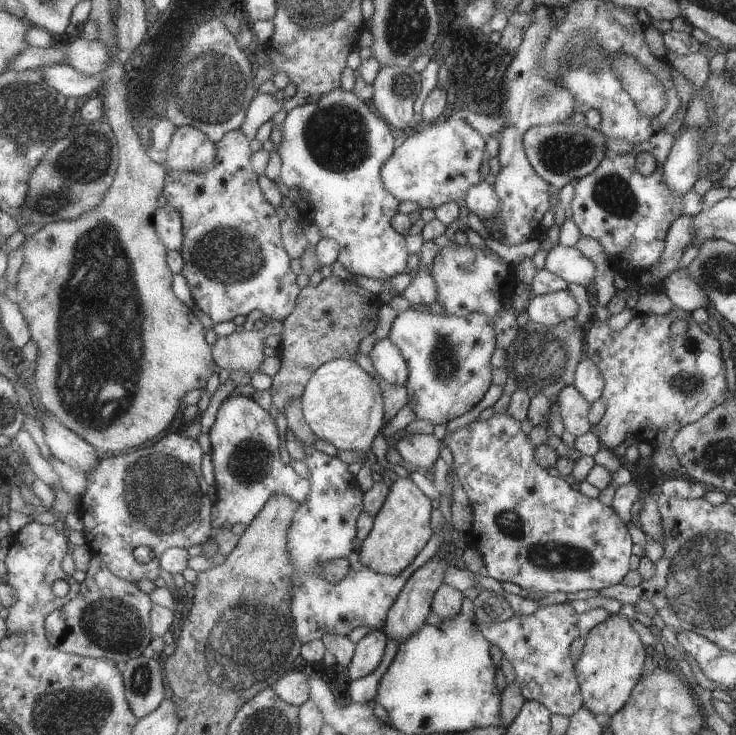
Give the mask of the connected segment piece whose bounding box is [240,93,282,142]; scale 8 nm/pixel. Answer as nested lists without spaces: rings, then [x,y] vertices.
[[[266,93],[257,94],[248,104],[244,122],[240,130],[247,140],[254,139],[257,129],[272,118],[282,106],[275,101],[273,96]]]

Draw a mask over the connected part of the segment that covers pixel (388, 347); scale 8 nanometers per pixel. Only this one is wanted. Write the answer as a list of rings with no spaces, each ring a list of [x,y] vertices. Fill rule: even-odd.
[[[388,338],[375,342],[368,358],[379,380],[392,386],[406,386],[408,369],[405,360]]]

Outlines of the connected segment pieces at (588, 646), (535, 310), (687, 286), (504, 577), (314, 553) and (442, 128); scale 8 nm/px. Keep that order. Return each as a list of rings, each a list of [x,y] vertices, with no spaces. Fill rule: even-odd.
[[[622,614],[610,615],[604,622],[593,626],[584,639],[585,645],[574,664],[576,680],[582,695],[582,707],[595,716],[611,717],[629,699],[631,690],[641,678],[647,649],[639,641],[639,636],[631,629],[627,618]]]
[[[568,289],[535,295],[528,302],[525,311],[528,319],[545,327],[553,327],[559,322],[573,319],[577,313],[577,304]]]
[[[677,268],[665,276],[660,284],[660,290],[668,297],[673,306],[690,314],[695,309],[709,307],[708,299],[695,285],[695,282],[690,280],[686,268]]]
[[[493,413],[488,420],[477,418],[451,432],[443,438],[442,444],[453,456],[452,466],[473,513],[473,522],[465,535],[466,545],[479,552],[487,576],[499,583],[508,581],[516,584],[528,594],[576,593],[581,590],[599,592],[622,582],[630,570],[628,563],[633,546],[626,524],[609,506],[571,490],[562,477],[549,476],[536,462],[533,444],[521,432],[517,420],[506,413]]]
[[[297,442],[300,444],[303,453],[305,453],[305,458],[303,458],[302,462],[305,463],[309,471],[309,478],[306,479],[309,486],[306,498],[301,503],[297,503],[297,509],[294,511],[286,531],[286,554],[292,567],[289,611],[292,624],[294,625],[295,637],[303,644],[321,639],[325,634],[347,636],[353,628],[357,627],[379,631],[384,626],[388,611],[395,603],[405,582],[423,564],[434,558],[444,546],[451,554],[451,546],[447,547],[439,536],[432,535],[428,543],[421,548],[417,557],[397,575],[381,575],[363,567],[359,563],[362,542],[355,537],[355,526],[357,518],[362,512],[362,497],[364,493],[361,492],[357,485],[356,476],[353,476],[347,470],[348,466],[343,464],[336,456],[326,456],[315,450],[311,445]],[[336,559],[346,564],[347,574],[339,583],[331,583],[324,580],[321,576],[321,568],[316,567],[320,563],[329,563]]]
[[[461,116],[439,124],[421,123],[381,166],[381,183],[400,204],[412,201],[421,209],[433,211],[441,204],[463,197],[470,186],[481,181],[478,170],[483,162],[486,141]]]

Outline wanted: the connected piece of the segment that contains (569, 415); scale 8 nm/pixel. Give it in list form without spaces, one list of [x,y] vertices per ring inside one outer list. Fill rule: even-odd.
[[[572,385],[565,386],[556,395],[556,398],[559,409],[559,418],[557,419],[563,425],[564,431],[575,438],[593,430],[594,427],[589,425],[587,419],[590,405]]]

